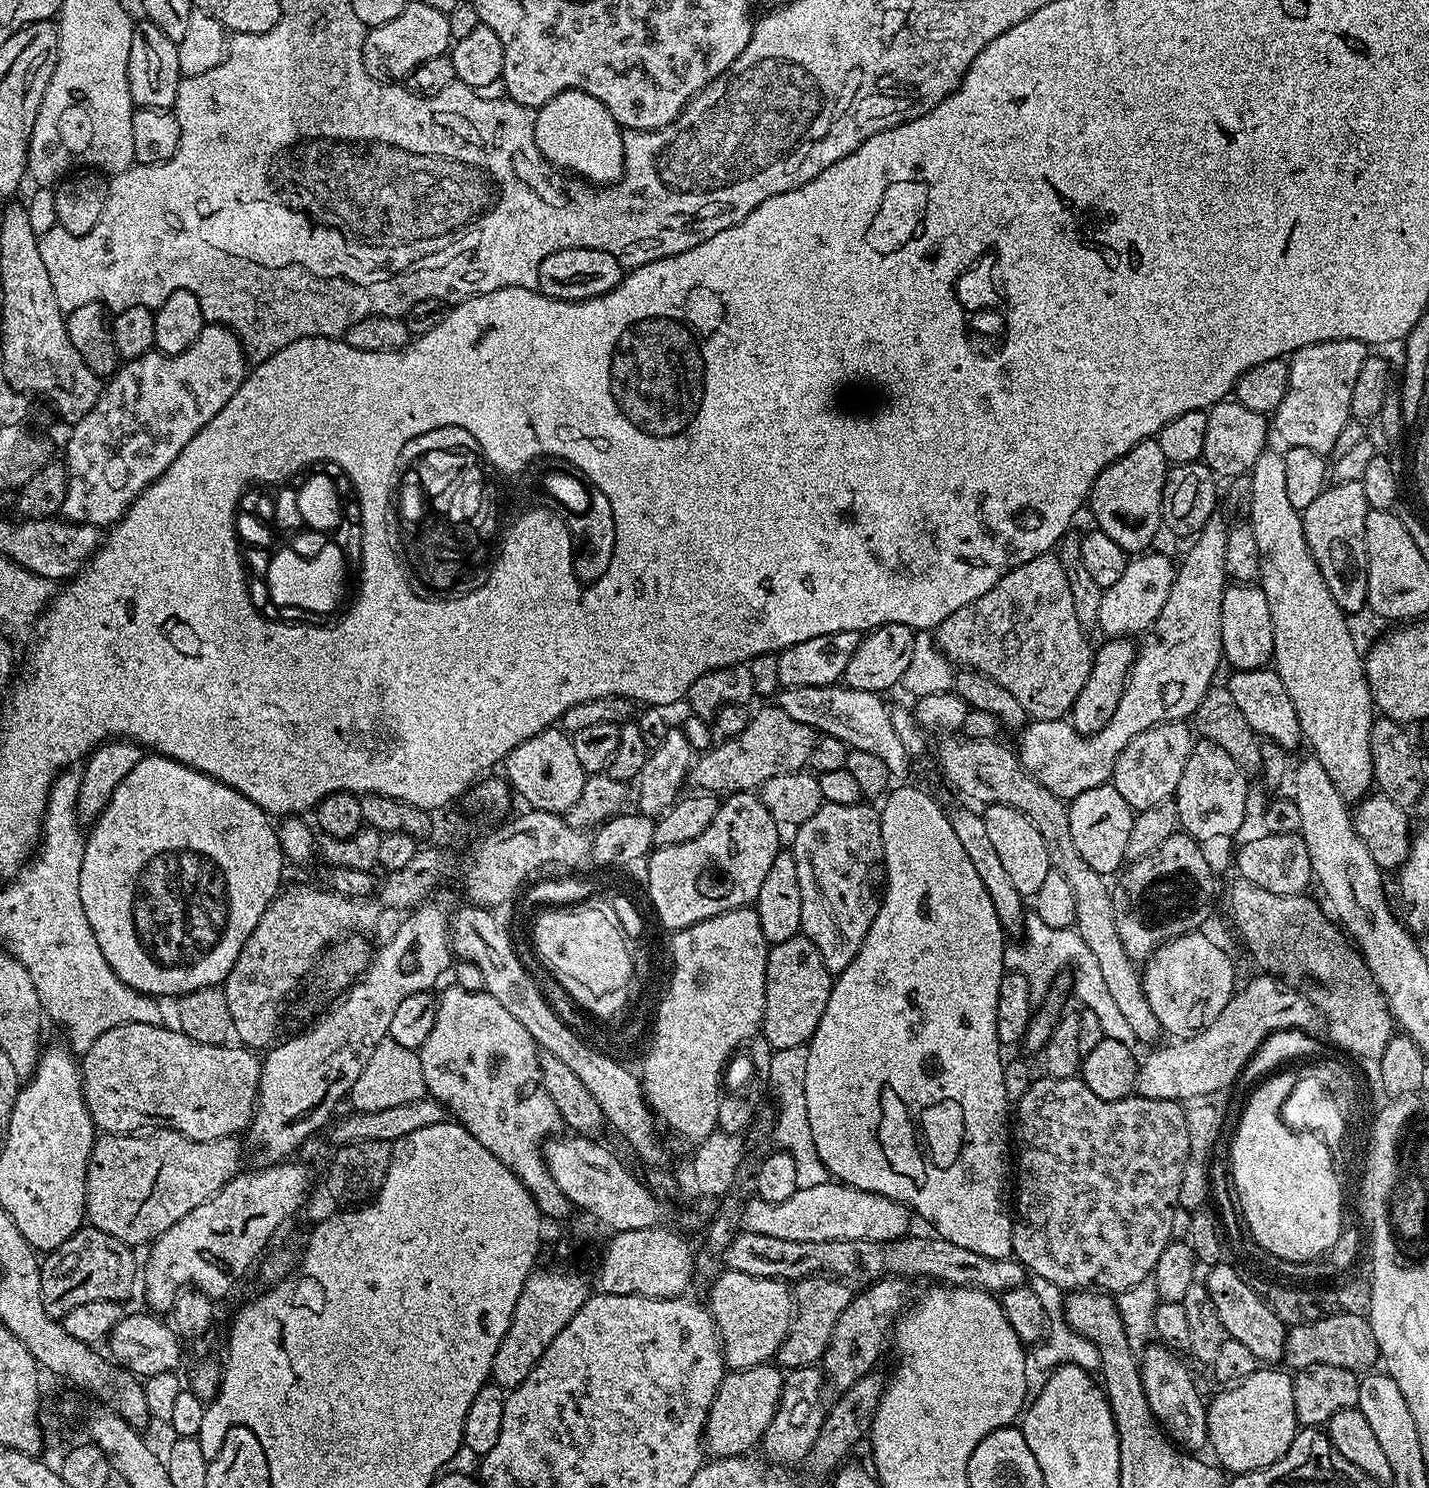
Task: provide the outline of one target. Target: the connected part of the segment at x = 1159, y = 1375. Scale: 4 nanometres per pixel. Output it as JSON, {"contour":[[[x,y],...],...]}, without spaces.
{"contour":[[[1159,1342],[1150,1344],[1143,1349],[1144,1357],[1141,1360],[1139,1357],[1138,1371],[1151,1412],[1178,1448],[1189,1454],[1201,1453],[1201,1449],[1209,1445],[1207,1403],[1201,1398],[1195,1382],[1192,1381],[1191,1370],[1180,1361],[1183,1359]]]}

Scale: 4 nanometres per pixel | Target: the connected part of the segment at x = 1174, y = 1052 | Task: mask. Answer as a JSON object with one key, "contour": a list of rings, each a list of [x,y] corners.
{"contour":[[[1257,975],[1245,988],[1243,985],[1232,993],[1230,1002],[1226,1002],[1226,1010],[1222,1010],[1222,1014],[1218,1014],[1218,1018],[1214,1018],[1214,1022],[1210,1022],[1210,1026],[1197,1036],[1168,1042],[1172,1044],[1165,1048],[1157,1047],[1152,1050],[1157,1052],[1150,1053],[1145,1060],[1141,1059],[1136,1070],[1135,1095],[1177,1102],[1211,1097],[1208,1096],[1211,1092],[1220,1092],[1237,1083],[1249,1058],[1272,1032],[1284,1028],[1312,1028],[1313,1005],[1307,995],[1299,996],[1294,989],[1287,988],[1287,983],[1272,975]]]}

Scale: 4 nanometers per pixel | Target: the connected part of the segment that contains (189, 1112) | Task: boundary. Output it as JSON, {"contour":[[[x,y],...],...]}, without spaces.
{"contour":[[[119,1024],[106,1030],[83,1053],[80,1081],[93,1124],[104,1134],[136,1134],[147,1129],[153,1120],[153,1125],[181,1132],[191,1140],[221,1140],[243,1133],[251,1124],[258,1103],[261,1057],[244,1046],[194,1042],[194,1038],[175,1027],[164,1027]]]}

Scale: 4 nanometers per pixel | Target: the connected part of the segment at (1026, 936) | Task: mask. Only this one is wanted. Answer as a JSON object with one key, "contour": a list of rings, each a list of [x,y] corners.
{"contour":[[[1030,912],[1025,915],[1024,927],[1020,936],[1023,938],[1018,946],[1009,943],[1005,947],[1004,965],[1009,971],[1023,973],[1031,984],[1033,997],[1041,997],[1040,994],[1047,990],[1048,984],[1053,980],[1054,973],[1068,965],[1071,960],[1074,968],[1074,990],[1077,998],[1084,1004],[1082,1006],[1087,1011],[1093,1012],[1098,1018],[1098,1022],[1102,1022],[1102,1030],[1107,1039],[1117,1040],[1123,1044],[1129,1043],[1128,1026],[1105,985],[1097,959],[1073,927],[1050,927],[1043,922],[1042,918],[1038,918],[1035,913]]]}

